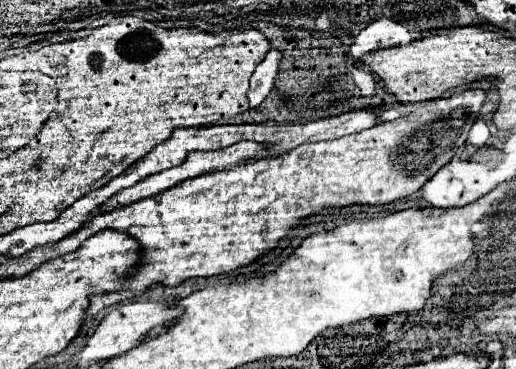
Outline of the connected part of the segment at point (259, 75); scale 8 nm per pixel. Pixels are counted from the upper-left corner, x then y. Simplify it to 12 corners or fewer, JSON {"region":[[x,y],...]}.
{"region":[[273,48],[255,68],[247,92],[249,108],[271,94],[281,58]]}

